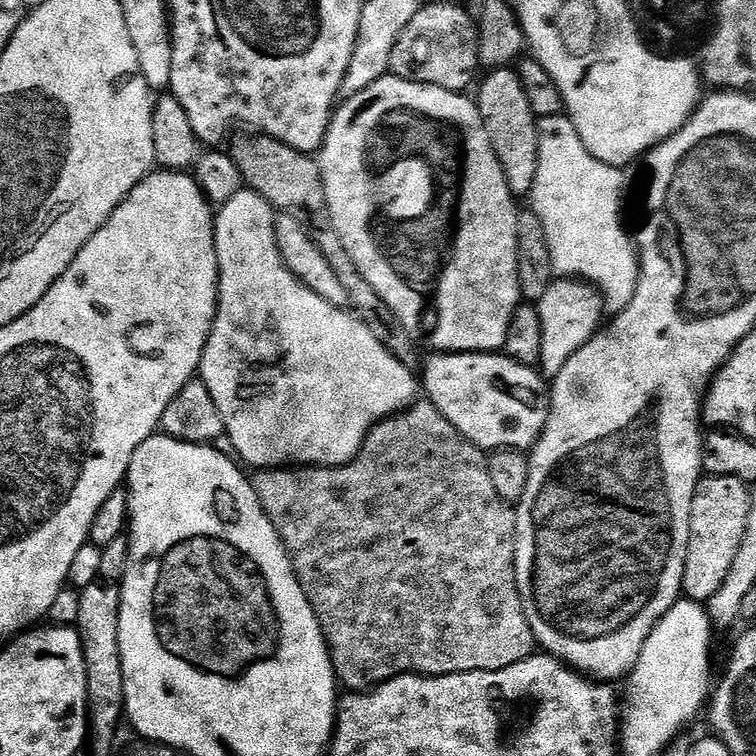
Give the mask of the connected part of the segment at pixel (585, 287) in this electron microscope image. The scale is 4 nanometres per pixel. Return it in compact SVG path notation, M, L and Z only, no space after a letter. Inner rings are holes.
M556 278L538 301L542 322L542 348L539 367L548 378L555 376L570 362L570 358L586 342L596 335L601 327L600 314L605 313L604 301L591 284L580 278Z

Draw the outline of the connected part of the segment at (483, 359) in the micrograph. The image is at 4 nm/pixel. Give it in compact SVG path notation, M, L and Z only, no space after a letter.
M436 352L423 361L423 395L454 426L481 450L497 448L531 449L542 434L548 417L550 388L545 377L536 368L527 368L506 355L491 352Z

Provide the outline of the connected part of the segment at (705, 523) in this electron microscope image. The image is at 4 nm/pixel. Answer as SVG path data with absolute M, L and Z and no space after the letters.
M705 475L694 494L690 510L690 538L684 559L683 595L689 600L707 602L726 582L730 566L742 538L746 534L746 522L750 518L750 506L754 503L749 485L738 478Z

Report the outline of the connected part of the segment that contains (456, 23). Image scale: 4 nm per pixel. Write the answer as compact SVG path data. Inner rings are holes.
M425 3L398 34L390 54L388 72L419 84L467 93L468 87L477 83L476 72L481 71L478 58L479 37L473 13L471 16L466 9L459 8L456 4Z

